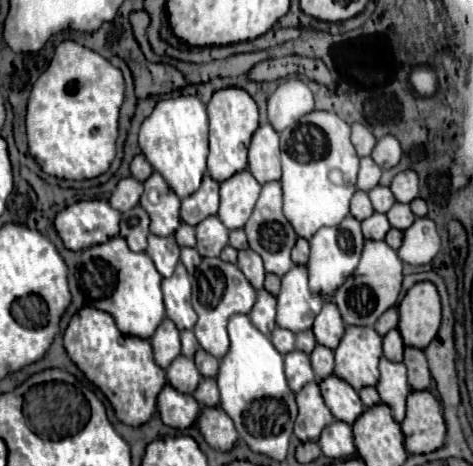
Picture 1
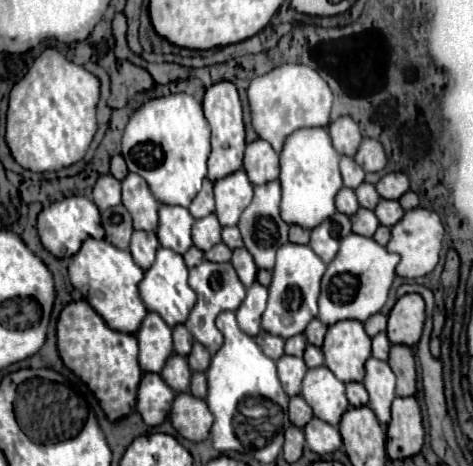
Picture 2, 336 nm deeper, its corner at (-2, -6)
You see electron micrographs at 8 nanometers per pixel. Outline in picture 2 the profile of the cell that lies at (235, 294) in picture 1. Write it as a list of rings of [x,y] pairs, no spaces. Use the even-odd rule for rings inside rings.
[[[203,260],[199,266],[189,270],[189,286],[197,292],[197,302],[191,310],[185,326],[197,342],[201,342],[211,354],[215,354],[223,346],[223,340],[225,340],[223,334],[219,332],[219,328],[215,326],[215,318],[217,318],[217,314],[221,314],[225,310],[235,312],[241,306],[241,302],[245,300],[247,288],[241,284],[233,264],[229,264],[229,262],[217,264],[217,262],[209,262],[209,260]]]

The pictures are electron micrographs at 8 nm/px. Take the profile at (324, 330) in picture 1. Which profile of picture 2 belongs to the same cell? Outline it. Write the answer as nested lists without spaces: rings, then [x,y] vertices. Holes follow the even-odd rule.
[[[313,318],[305,330],[305,336],[309,340],[309,344],[313,346],[323,346],[323,338],[325,338],[325,332],[327,332],[327,326],[323,322],[319,322],[317,318]]]

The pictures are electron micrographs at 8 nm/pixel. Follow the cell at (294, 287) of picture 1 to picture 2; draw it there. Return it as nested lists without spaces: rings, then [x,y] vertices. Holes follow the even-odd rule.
[[[291,242],[283,244],[277,254],[277,262],[273,268],[273,280],[269,286],[269,302],[263,312],[261,328],[273,336],[291,338],[295,334],[305,332],[307,324],[317,316],[317,298],[321,290],[321,278],[327,266],[309,246],[295,246]]]

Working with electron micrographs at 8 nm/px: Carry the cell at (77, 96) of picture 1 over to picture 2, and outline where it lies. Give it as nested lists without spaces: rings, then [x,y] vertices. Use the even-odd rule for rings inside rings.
[[[55,48],[43,50],[43,54],[33,62],[23,80],[17,82],[9,94],[7,144],[15,162],[31,172],[57,172],[83,160],[97,132],[99,96],[101,96],[101,84],[95,74],[91,74],[83,66],[73,64]]]

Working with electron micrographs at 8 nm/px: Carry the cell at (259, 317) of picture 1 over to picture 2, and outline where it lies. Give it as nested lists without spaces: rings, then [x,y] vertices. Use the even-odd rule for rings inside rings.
[[[255,282],[247,290],[247,298],[243,300],[243,304],[237,310],[239,328],[249,336],[257,336],[261,330],[261,316],[263,316],[265,308],[267,308],[267,288],[261,286],[259,282]]]

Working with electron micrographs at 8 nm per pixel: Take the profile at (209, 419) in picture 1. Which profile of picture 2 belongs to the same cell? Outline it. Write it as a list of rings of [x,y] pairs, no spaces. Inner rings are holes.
[[[189,392],[177,394],[171,410],[171,424],[179,436],[191,442],[203,442],[211,434],[213,414],[205,400],[191,396]]]

